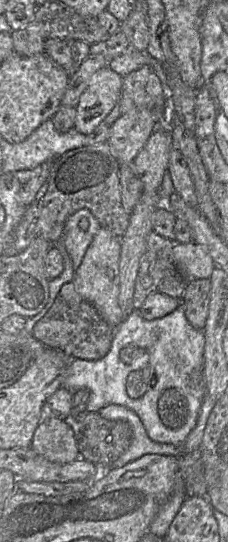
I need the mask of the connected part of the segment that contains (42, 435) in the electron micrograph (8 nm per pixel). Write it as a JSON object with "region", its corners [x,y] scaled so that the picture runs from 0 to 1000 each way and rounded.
{"region":[[[281,775],[180,777],[149,797],[132,827],[241,854],[294,856],[351,845],[325,795]]]}

